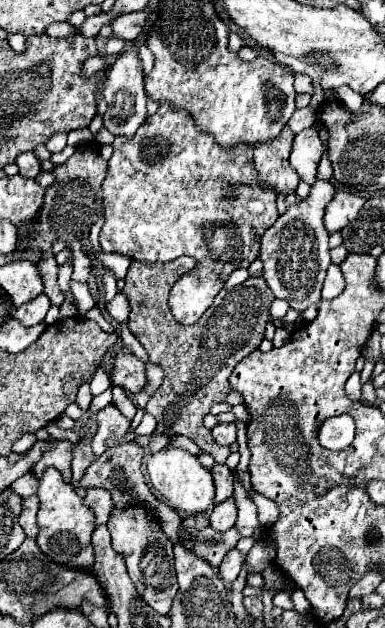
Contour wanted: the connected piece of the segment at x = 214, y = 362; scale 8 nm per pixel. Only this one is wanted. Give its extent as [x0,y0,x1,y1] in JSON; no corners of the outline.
[122,257,274,463]

